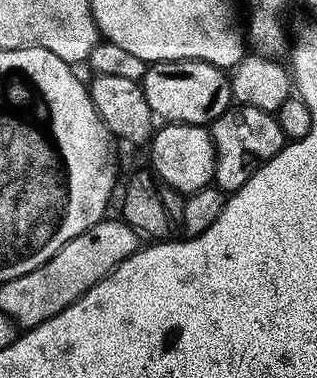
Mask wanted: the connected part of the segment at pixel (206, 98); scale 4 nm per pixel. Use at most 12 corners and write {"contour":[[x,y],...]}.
{"contour":[[153,63],[142,86],[164,123],[211,125],[234,103],[229,72]]}

